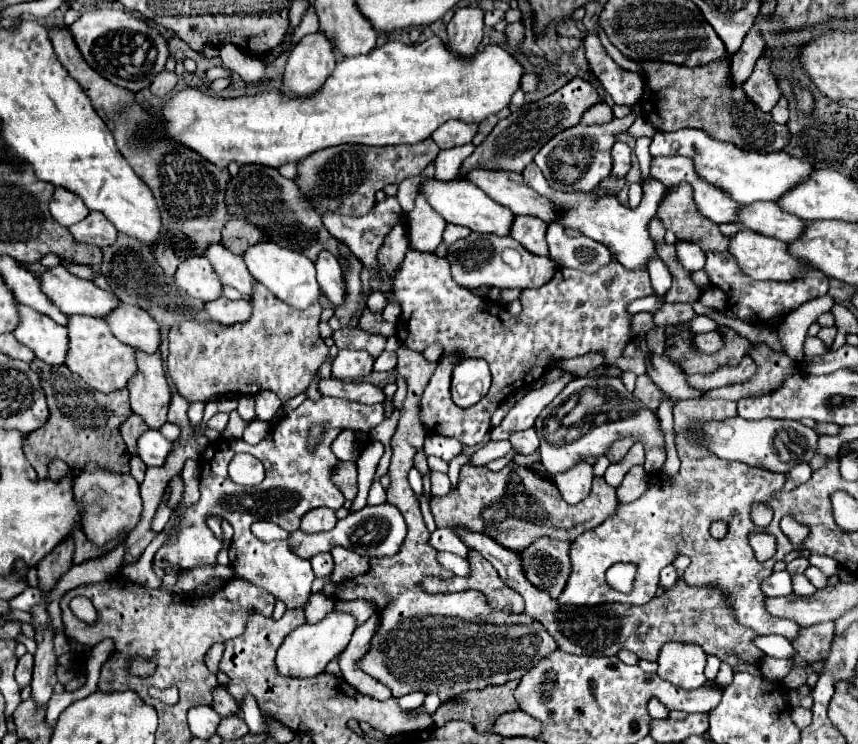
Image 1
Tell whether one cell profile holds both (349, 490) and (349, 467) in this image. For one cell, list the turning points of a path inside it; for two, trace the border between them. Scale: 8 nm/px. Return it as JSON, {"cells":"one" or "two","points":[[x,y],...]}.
{"cells":"one","points":[[345,479]]}

